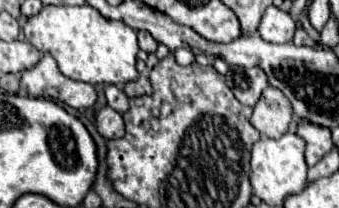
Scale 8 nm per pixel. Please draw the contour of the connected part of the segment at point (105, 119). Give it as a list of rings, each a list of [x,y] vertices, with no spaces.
[[[104,106],[96,112],[96,128],[104,138],[122,138],[124,136],[124,122],[122,114]]]

